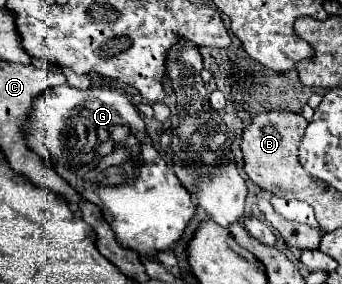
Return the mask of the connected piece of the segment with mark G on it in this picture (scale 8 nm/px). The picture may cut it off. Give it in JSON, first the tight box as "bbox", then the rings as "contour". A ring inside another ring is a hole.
{"bbox":[25,83,195,255],"contour":[[[67,83],[55,89],[47,89],[35,99],[29,119],[25,121],[25,131],[39,131],[43,135],[53,169],[75,191],[79,191],[81,197],[101,207],[103,217],[109,221],[117,235],[117,241],[123,247],[145,255],[169,251],[181,237],[189,219],[195,215],[195,205],[189,191],[177,181],[177,175],[159,157],[153,145],[145,141],[151,139],[145,131],[145,123],[123,93],[95,87],[75,89]]]}

